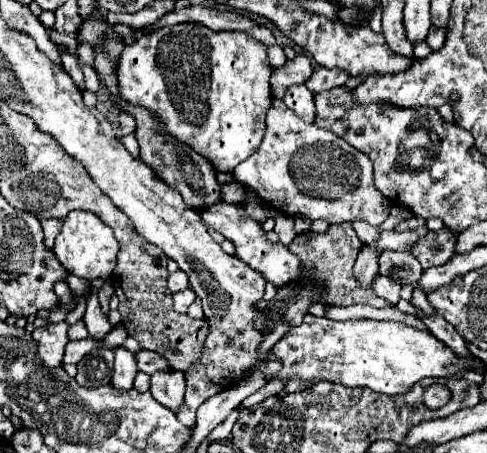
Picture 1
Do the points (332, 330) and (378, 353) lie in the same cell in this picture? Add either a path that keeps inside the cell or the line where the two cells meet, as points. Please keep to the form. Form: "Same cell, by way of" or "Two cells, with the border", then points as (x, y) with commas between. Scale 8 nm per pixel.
Same cell, by way of (355, 337)

